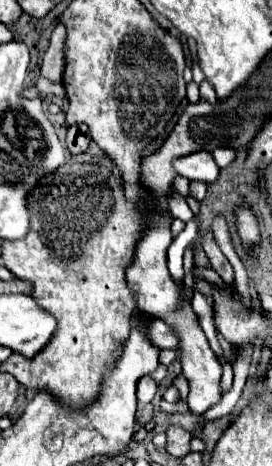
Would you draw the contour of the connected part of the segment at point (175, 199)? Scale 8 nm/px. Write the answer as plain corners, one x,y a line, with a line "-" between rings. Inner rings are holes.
176,190
168,196
168,210
170,210
170,214
172,214
174,218
180,218
182,222
194,220
194,214
192,214
192,210
188,208
186,198
184,198
182,194
178,194

